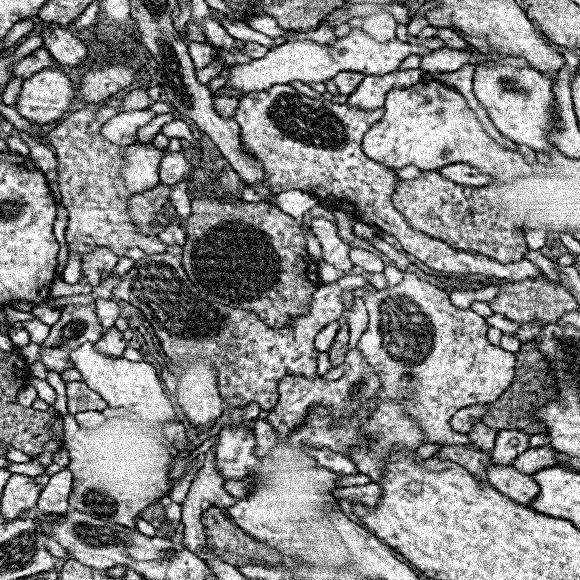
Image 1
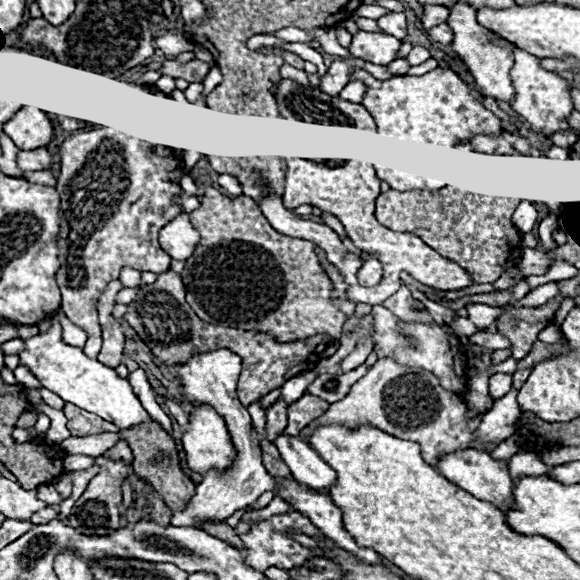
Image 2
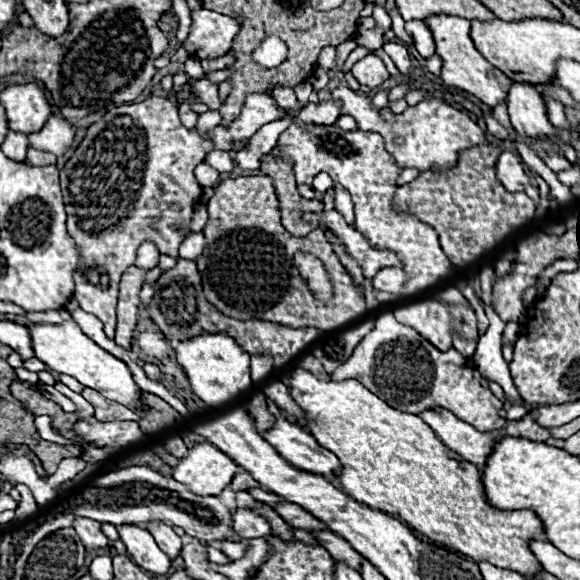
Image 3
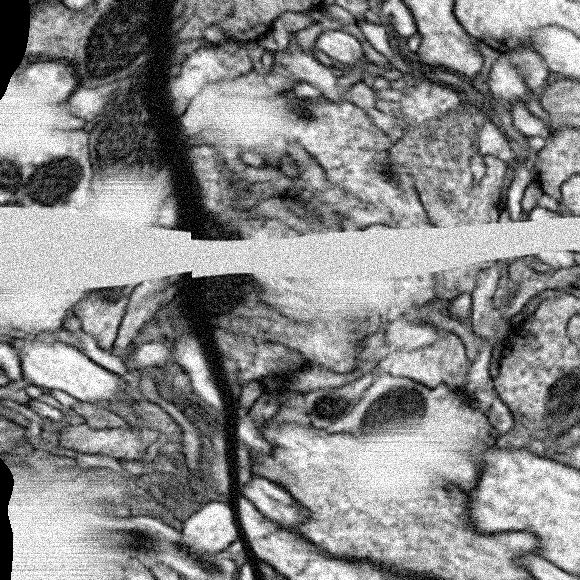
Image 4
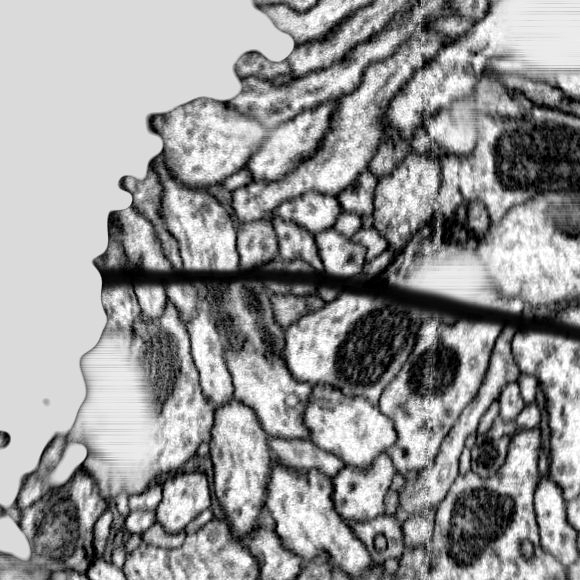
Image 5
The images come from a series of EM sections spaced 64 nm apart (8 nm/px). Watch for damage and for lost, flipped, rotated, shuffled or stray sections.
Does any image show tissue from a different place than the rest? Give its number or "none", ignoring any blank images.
5

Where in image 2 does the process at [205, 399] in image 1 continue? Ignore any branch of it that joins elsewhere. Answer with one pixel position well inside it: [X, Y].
[209, 447]

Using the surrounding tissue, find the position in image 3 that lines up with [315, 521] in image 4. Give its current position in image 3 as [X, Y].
[345, 469]

